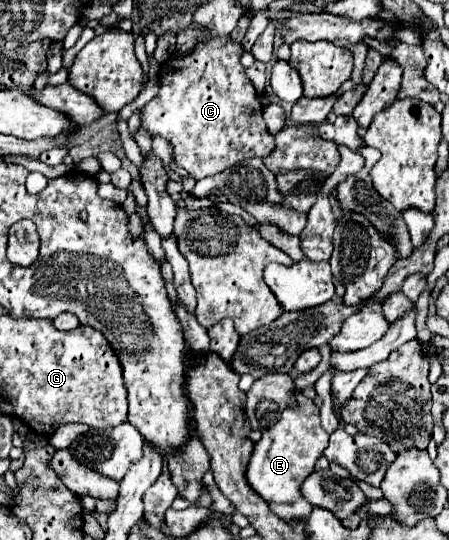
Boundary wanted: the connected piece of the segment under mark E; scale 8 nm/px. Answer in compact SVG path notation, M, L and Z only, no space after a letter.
M293 388L293 396L297 404L281 414L281 420L263 432L263 438L255 444L253 456L247 466L247 480L251 488L269 502L271 510L279 518L301 518L305 520L309 516L309 510L313 508L299 492L301 482L313 472L315 462L323 454L329 434L319 424L319 408L313 400L305 398L299 388Z

